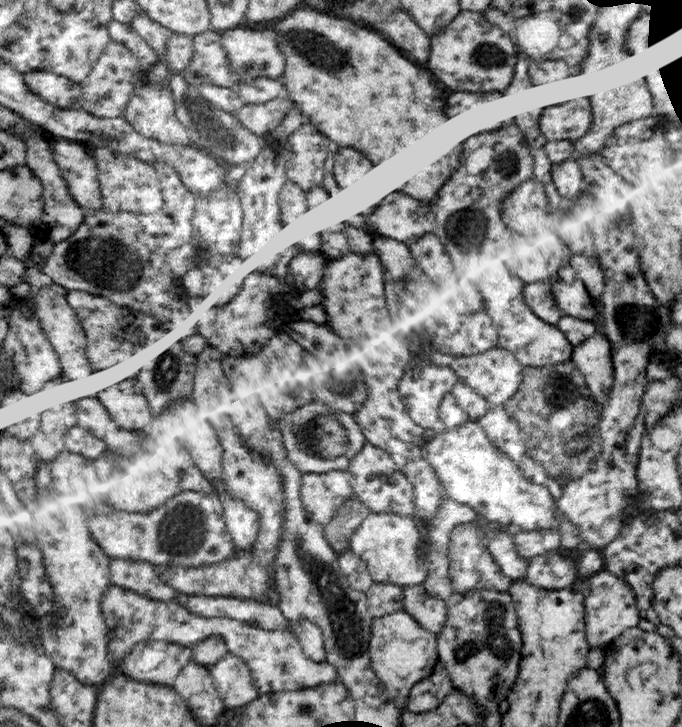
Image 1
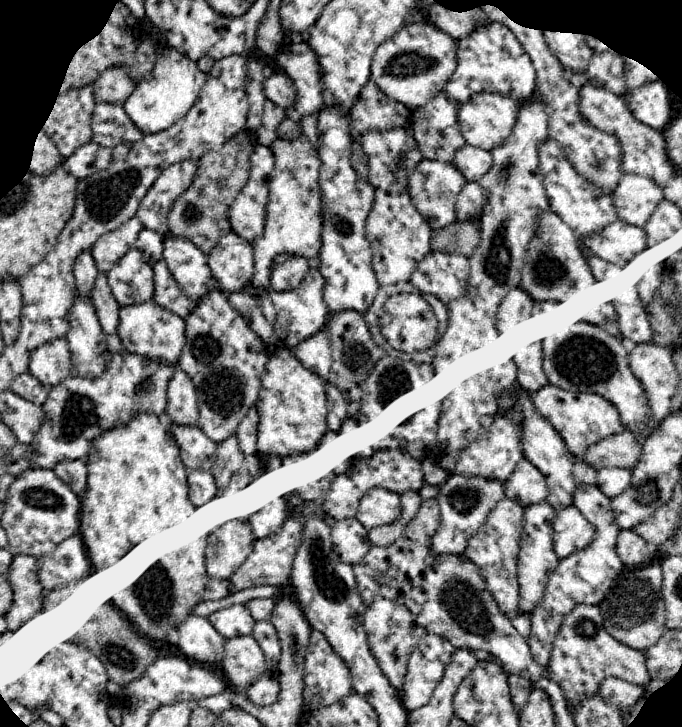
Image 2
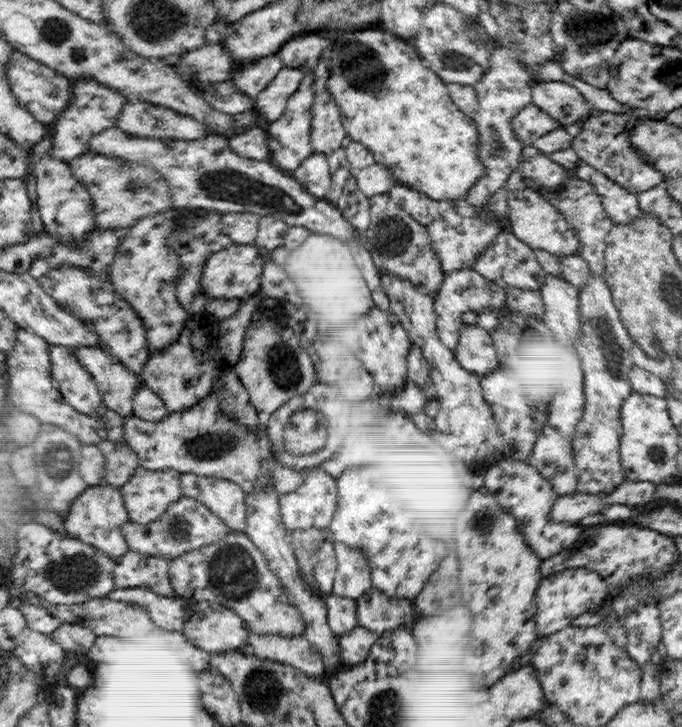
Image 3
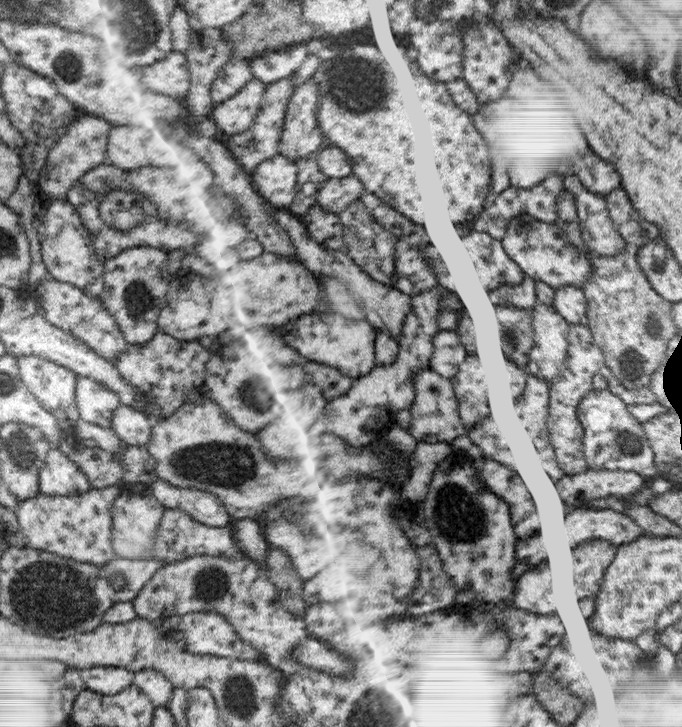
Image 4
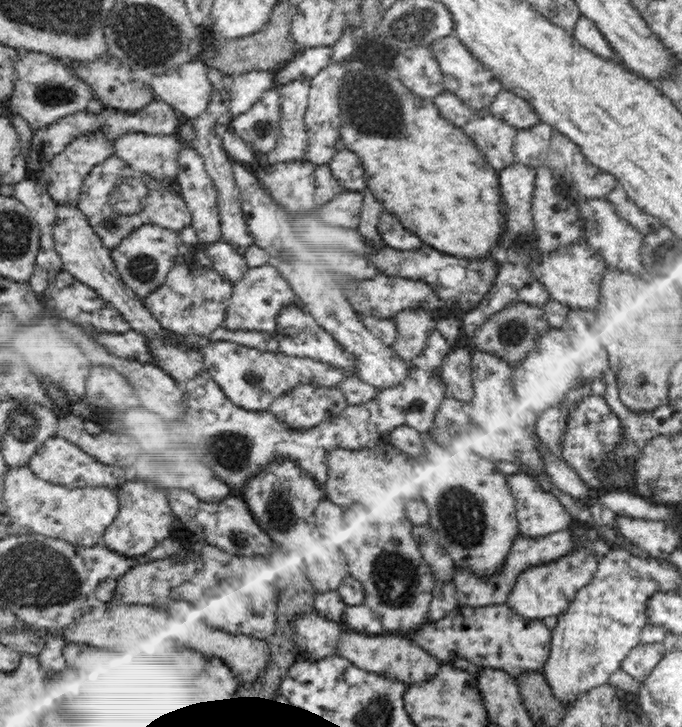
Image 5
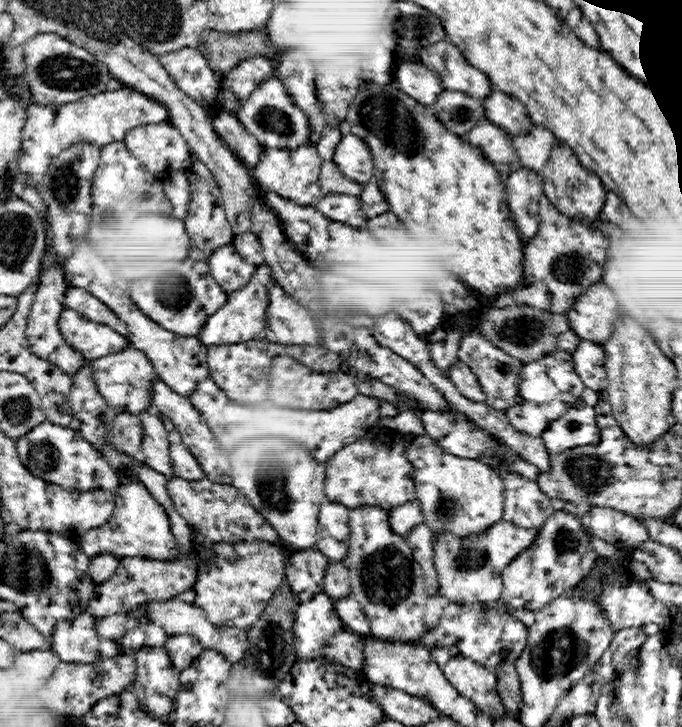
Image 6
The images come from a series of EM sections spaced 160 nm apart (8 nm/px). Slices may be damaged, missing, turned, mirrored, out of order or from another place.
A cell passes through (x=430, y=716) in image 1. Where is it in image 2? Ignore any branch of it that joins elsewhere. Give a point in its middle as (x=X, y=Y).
(x=458, y=21)

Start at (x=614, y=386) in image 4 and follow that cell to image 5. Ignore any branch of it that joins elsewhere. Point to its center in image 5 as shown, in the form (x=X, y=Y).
(x=638, y=429)

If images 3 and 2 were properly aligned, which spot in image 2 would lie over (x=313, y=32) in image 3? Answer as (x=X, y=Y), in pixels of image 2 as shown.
(x=172, y=643)

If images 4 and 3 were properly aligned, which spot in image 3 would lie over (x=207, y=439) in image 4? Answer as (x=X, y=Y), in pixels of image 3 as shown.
(x=224, y=419)

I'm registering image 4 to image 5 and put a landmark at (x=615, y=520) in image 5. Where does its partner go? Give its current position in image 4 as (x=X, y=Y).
(x=620, y=500)

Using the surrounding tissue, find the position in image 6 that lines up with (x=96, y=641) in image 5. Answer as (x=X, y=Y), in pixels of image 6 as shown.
(x=102, y=637)

